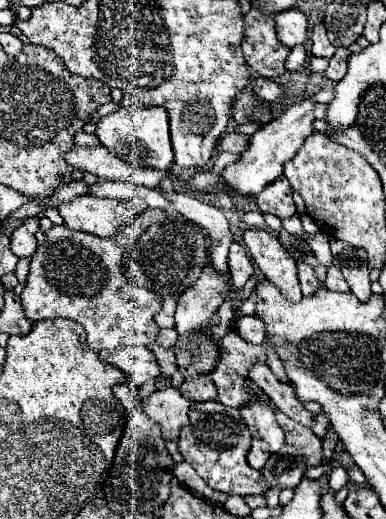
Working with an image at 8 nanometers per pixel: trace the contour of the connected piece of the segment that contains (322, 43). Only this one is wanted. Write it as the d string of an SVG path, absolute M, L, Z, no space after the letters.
M316 24L312 28L312 48L310 48L310 52L312 52L312 56L320 56L320 58L326 58L326 60L330 60L334 56L336 48L328 42L324 24Z

